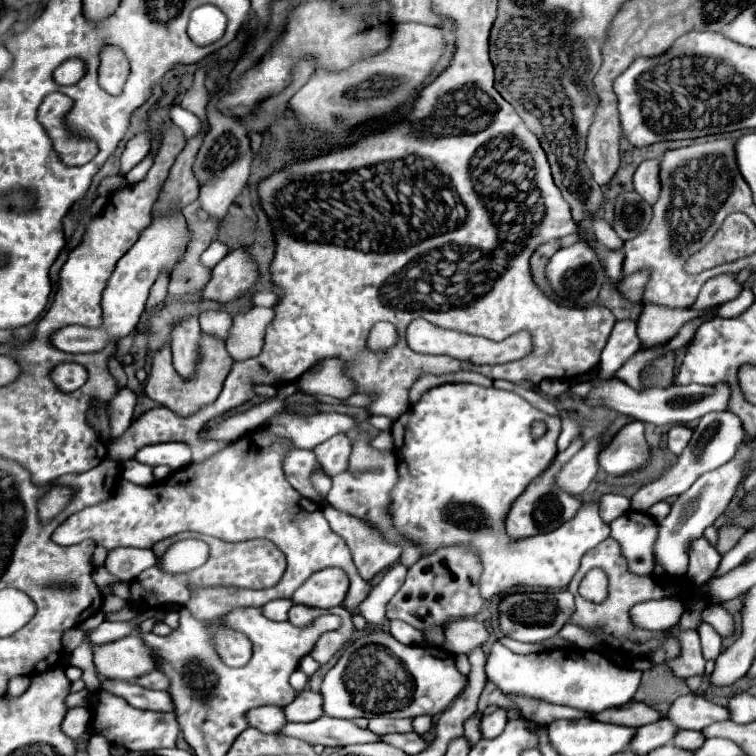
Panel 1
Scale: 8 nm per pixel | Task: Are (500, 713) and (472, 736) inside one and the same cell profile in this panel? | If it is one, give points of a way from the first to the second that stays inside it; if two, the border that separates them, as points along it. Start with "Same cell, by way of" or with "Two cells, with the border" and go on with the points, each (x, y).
Two cells, with the border (482, 737), (480, 725), (482, 717), (484, 715)

